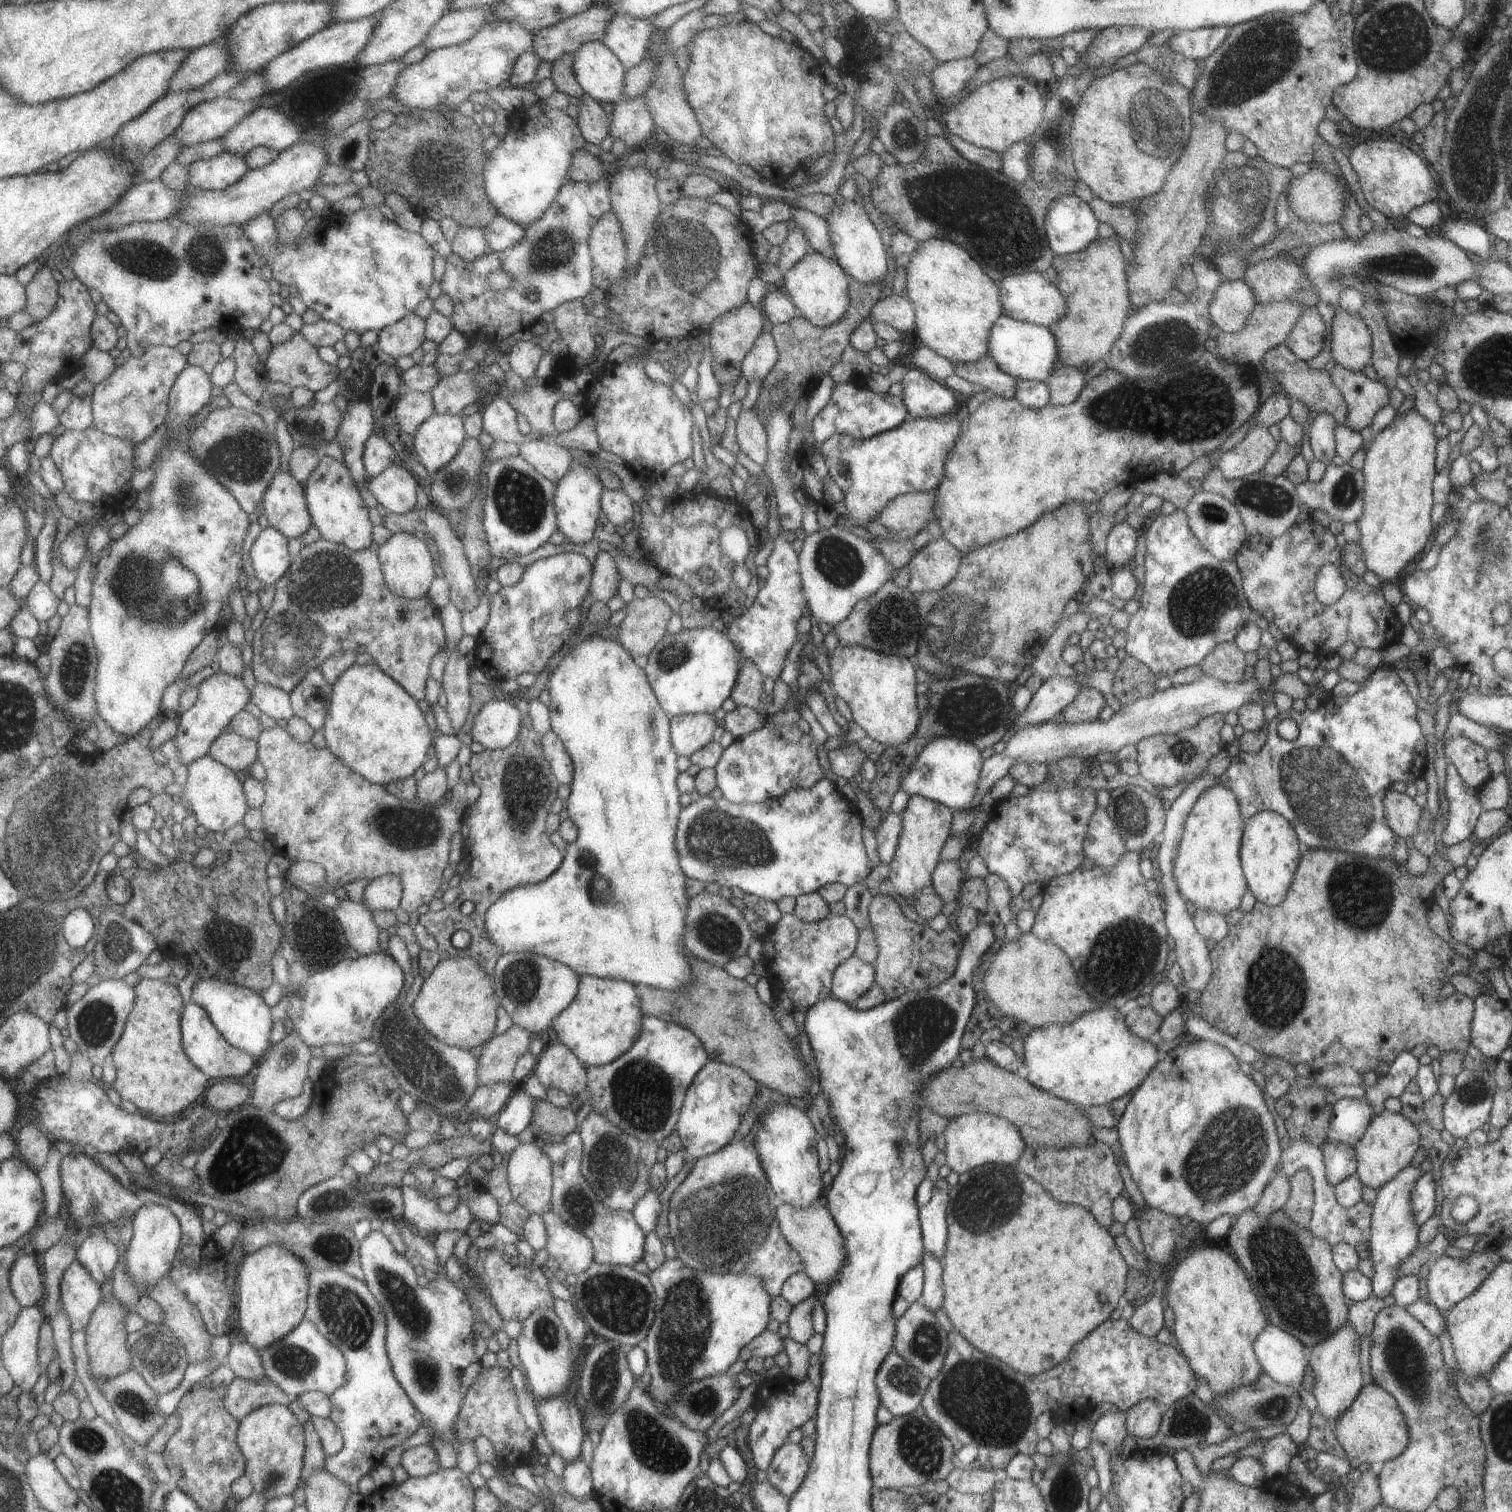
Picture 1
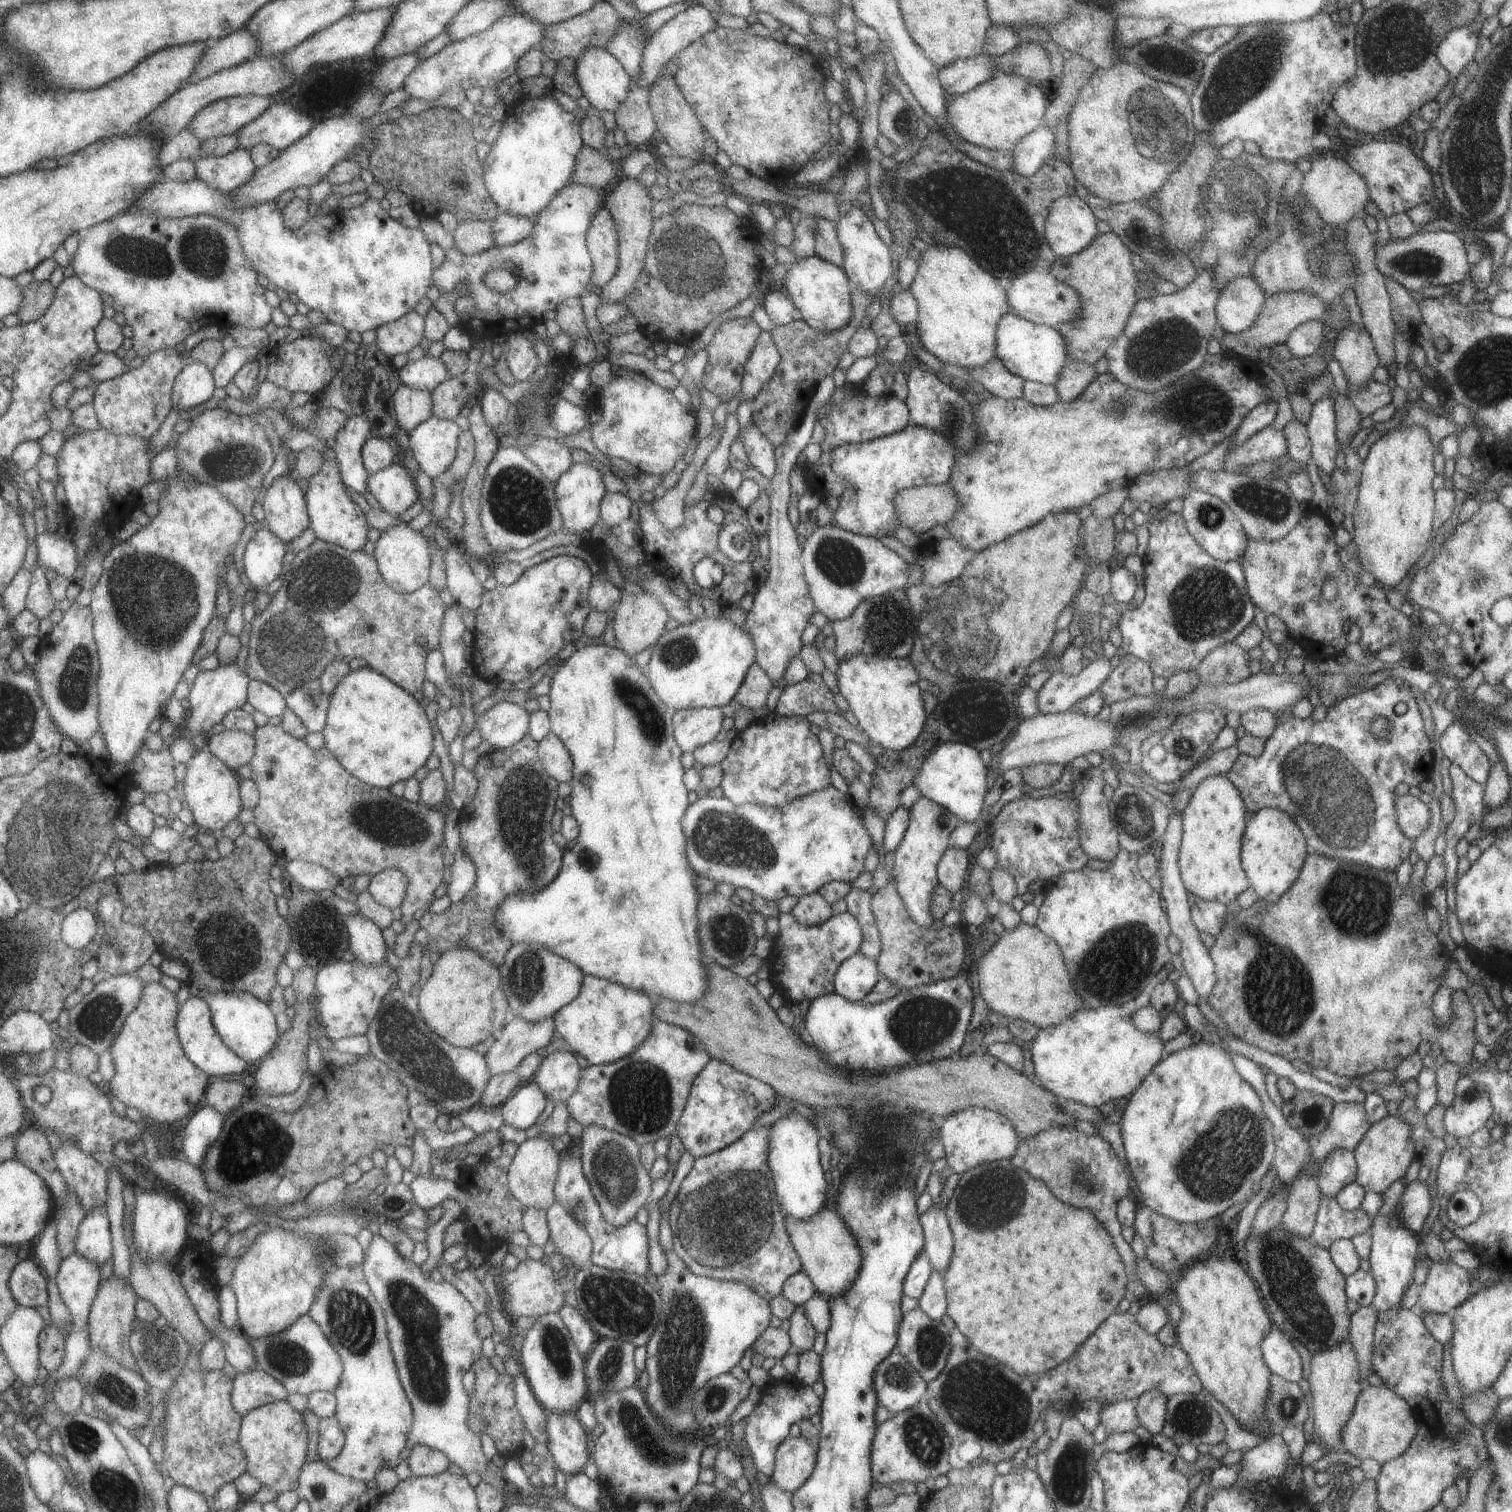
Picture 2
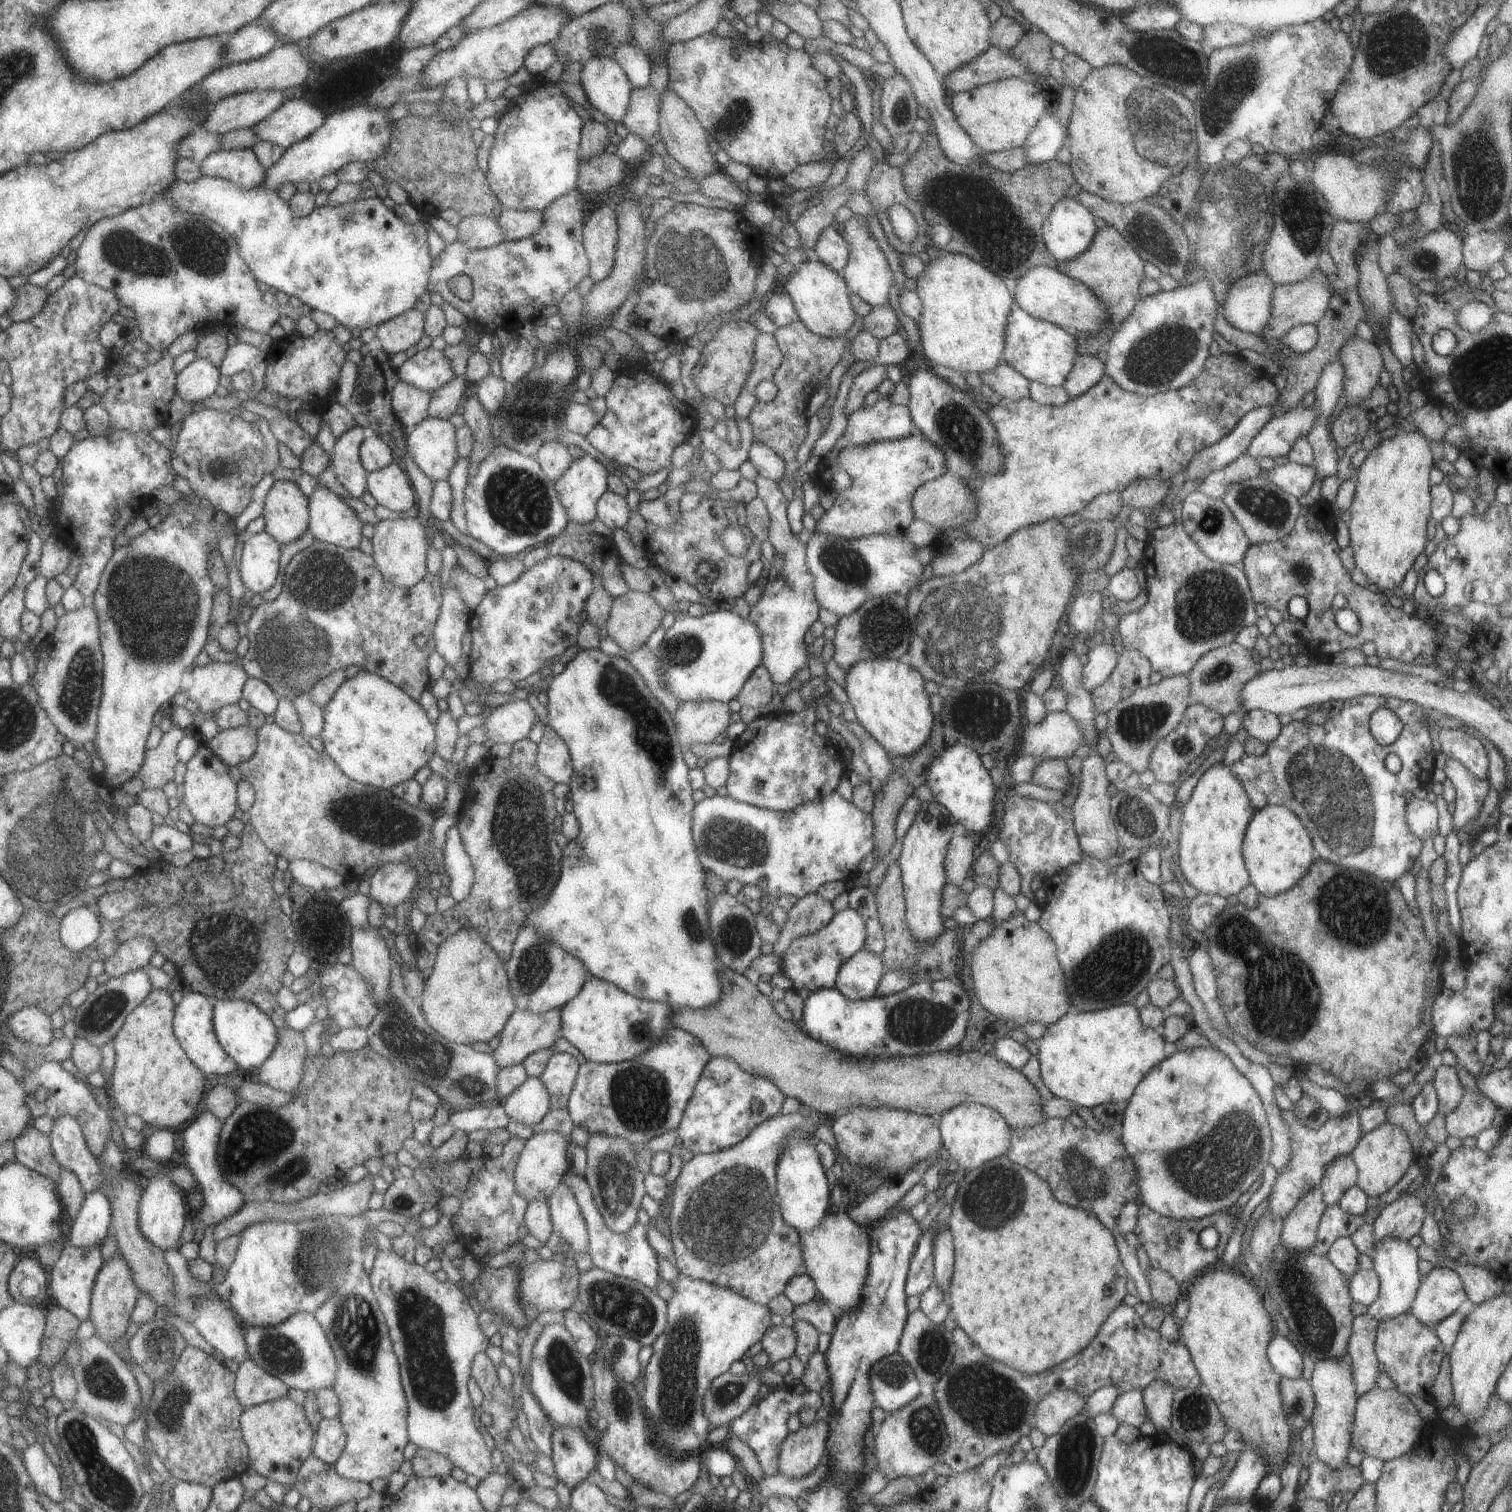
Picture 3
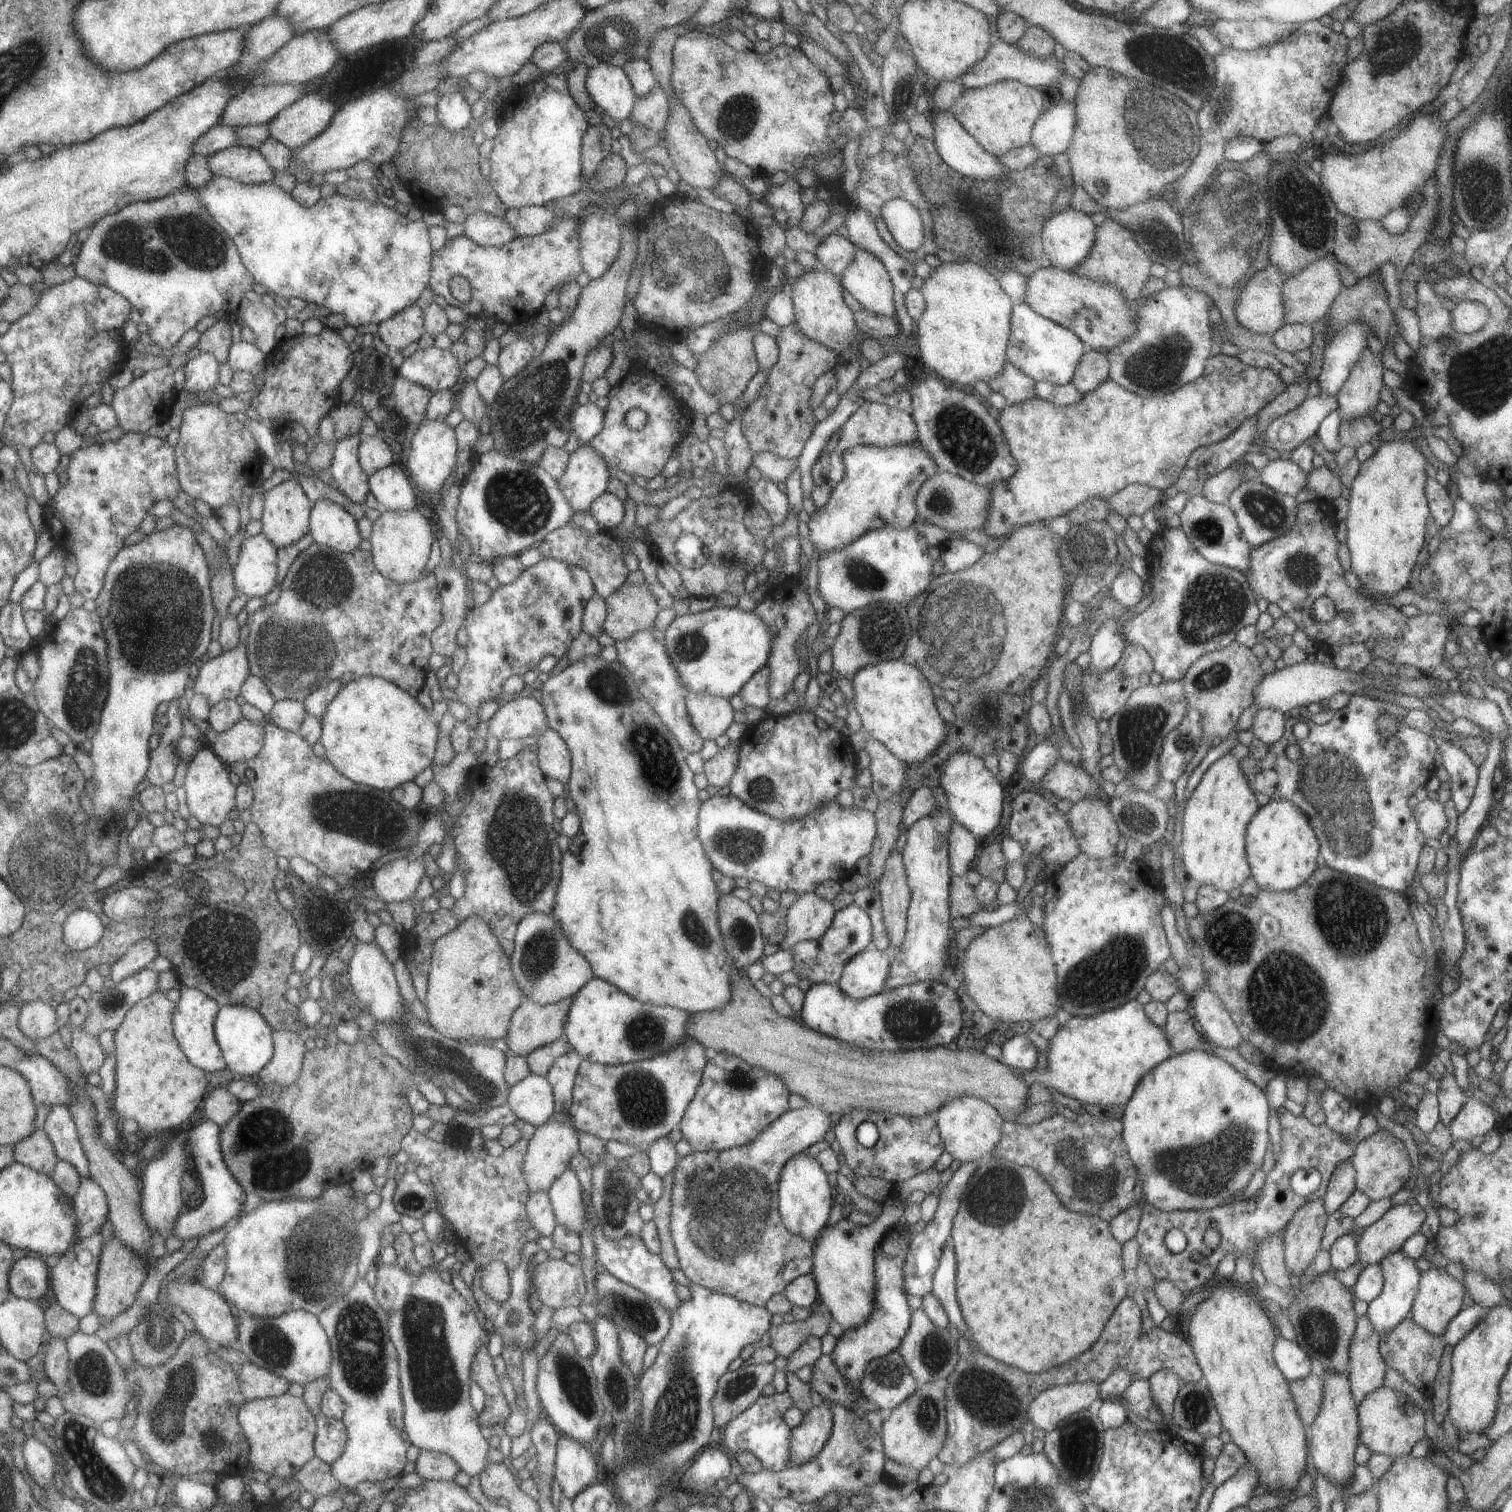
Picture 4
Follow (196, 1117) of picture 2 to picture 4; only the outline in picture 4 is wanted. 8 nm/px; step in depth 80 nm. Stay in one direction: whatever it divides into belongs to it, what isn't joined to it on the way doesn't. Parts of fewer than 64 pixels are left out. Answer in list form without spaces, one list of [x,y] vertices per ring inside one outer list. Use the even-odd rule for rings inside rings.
[[[204,1118],[189,1132],[188,1151],[193,1157],[194,1166],[200,1179],[204,1200],[197,1209],[180,1215],[174,1228],[174,1234],[183,1241],[190,1238],[201,1238],[223,1228],[230,1220],[241,1217],[247,1210],[248,1194],[232,1175],[222,1151],[222,1127],[214,1120]]]

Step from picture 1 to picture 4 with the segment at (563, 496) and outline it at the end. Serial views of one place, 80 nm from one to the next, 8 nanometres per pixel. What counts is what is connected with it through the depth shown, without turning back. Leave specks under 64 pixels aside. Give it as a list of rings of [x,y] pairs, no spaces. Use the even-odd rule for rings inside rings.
[[[586,444],[568,456],[566,470],[556,483],[573,512],[587,512],[591,501],[606,491],[606,482],[611,475],[603,458]]]

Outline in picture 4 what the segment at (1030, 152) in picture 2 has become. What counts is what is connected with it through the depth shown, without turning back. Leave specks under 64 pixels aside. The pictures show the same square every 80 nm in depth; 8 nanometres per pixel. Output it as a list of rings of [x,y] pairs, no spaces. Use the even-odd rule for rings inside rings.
[[[1060,100],[1058,104],[1047,102],[1045,110],[1032,126],[1031,145],[1041,161],[1046,157],[1066,152],[1074,129],[1074,103]]]

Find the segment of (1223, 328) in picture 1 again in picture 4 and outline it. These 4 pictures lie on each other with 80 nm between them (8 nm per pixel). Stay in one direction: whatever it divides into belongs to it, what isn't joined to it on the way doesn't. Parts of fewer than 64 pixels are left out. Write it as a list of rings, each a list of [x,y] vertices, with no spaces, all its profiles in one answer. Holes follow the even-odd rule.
[[[1268,264],[1244,282],[1234,298],[1234,315],[1244,329],[1258,335],[1271,335],[1283,324],[1280,286],[1286,278]]]

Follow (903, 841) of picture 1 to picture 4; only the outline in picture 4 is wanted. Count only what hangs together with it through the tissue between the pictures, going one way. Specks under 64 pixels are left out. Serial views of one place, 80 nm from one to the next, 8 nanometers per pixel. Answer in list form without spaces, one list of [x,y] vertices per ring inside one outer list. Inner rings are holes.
[[[939,806],[916,820],[906,830],[902,863],[906,872],[910,901],[906,912],[906,931],[900,950],[891,955],[884,990],[923,981],[949,983],[947,948],[952,931],[949,929],[948,890],[951,872],[948,867],[948,836],[955,822],[949,808]]]

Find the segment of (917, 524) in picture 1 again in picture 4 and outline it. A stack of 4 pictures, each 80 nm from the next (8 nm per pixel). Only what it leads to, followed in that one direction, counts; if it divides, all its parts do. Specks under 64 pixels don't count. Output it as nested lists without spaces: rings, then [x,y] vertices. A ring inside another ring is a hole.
[[[939,470],[920,484],[914,498],[914,505],[917,517],[923,521],[949,532],[964,532],[965,530],[982,530],[989,499],[988,486],[979,486],[960,476]]]

